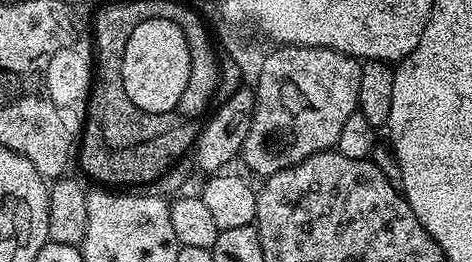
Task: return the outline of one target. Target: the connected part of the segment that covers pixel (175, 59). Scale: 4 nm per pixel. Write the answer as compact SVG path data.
M163 17L146 19L134 27L122 58L122 81L134 107L147 113L171 114L179 106L182 91L186 91L192 76L190 47L186 47L186 35L182 35L182 27L178 27L178 23L170 23L168 17Z

